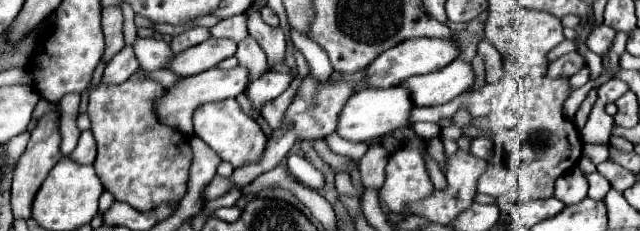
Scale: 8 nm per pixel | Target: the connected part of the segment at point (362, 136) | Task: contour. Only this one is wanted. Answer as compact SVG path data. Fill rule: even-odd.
M401 86L365 88L361 92L355 92L349 98L349 102L345 104L345 108L341 112L341 118L339 118L337 134L345 140L351 140L351 142L365 142L365 140L385 136L393 130L407 128L413 108L415 108L415 104L409 100L409 94Z

